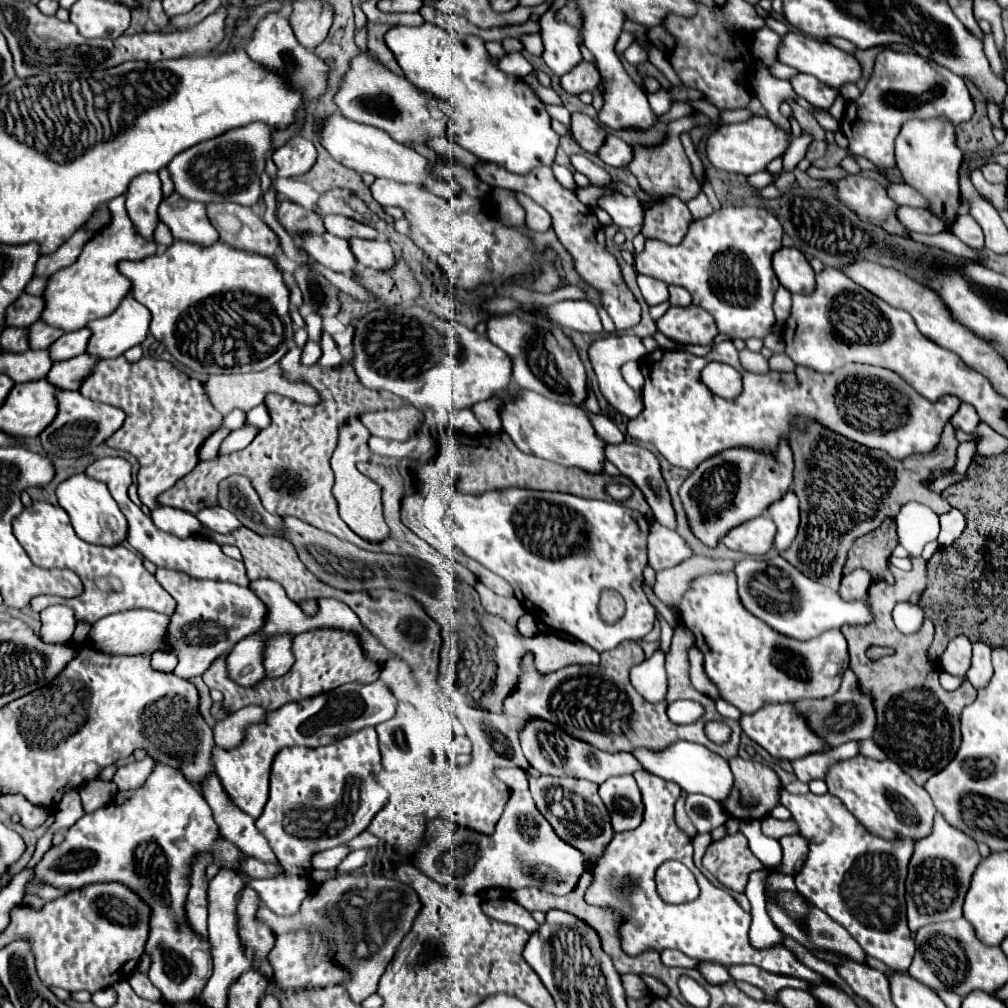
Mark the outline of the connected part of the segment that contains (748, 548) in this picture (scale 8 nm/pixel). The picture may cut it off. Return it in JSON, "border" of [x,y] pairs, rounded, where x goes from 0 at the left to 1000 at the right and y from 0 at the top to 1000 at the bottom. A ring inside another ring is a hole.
{"border":[[[752,512],[722,526],[716,538],[726,546],[746,552],[756,552],[766,544],[768,530],[770,530],[768,518],[764,518],[762,512]]]}

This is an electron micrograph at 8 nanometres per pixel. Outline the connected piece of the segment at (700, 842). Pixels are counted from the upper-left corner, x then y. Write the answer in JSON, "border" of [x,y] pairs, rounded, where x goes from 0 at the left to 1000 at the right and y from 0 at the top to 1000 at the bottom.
{"border":[[[692,827],[688,833],[687,833],[687,839],[688,839],[688,857],[690,861],[696,859],[696,849],[698,849],[698,841],[704,837],[704,829],[702,827]]]}

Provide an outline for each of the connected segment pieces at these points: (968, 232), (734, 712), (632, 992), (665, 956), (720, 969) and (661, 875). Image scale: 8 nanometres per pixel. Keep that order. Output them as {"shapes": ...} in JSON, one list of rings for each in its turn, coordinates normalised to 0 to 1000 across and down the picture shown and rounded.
{"shapes":[[[[954,214],[946,220],[944,224],[944,232],[950,234],[956,242],[964,244],[964,246],[974,246],[976,244],[976,232],[974,226],[968,222],[966,216],[962,214]]],[[[710,692],[708,694],[710,696],[710,704],[718,710],[718,712],[734,712],[734,706],[732,706],[732,702],[730,700],[724,700],[720,694],[716,694],[716,692]]],[[[619,968],[619,978],[623,990],[639,990],[643,986],[643,978],[637,974],[635,968]]],[[[657,942],[657,954],[661,958],[677,958],[677,960],[692,960],[694,952],[688,952],[688,950],[683,950],[679,948],[677,944],[673,942]]],[[[698,954],[698,956],[694,956],[694,960],[692,960],[692,962],[694,962],[694,964],[696,964],[696,968],[698,968],[702,974],[706,974],[706,976],[720,976],[720,974],[724,974],[724,972],[726,972],[726,968],[724,968],[722,960],[720,960],[720,958],[716,958],[716,956]]],[[[659,855],[651,865],[651,877],[655,891],[665,897],[685,895],[692,889],[690,871],[677,855]]]]}

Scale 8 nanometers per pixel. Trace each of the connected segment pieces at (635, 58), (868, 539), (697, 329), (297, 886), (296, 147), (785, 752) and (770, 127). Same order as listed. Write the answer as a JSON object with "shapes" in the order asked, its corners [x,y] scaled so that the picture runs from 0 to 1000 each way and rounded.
{"shapes":[[[[627,42],[623,48],[621,48],[621,60],[625,63],[631,63],[631,62],[637,62],[637,60],[643,60],[643,50],[637,42]]],[[[877,516],[875,522],[847,538],[841,550],[841,558],[837,562],[837,569],[851,562],[859,562],[865,569],[879,571],[881,577],[887,577],[887,571],[881,563],[881,554],[885,546],[891,542],[891,530],[887,516]]],[[[692,304],[665,306],[651,321],[657,331],[675,341],[706,341],[712,333],[708,315]]],[[[274,869],[268,873],[252,873],[246,879],[252,879],[260,895],[280,909],[296,905],[300,893],[308,887],[308,875],[298,869]]],[[[290,135],[280,147],[270,153],[270,159],[276,167],[276,177],[290,177],[304,173],[313,161],[313,147],[302,135]]],[[[760,698],[748,708],[736,708],[734,720],[738,728],[748,734],[752,740],[756,740],[764,750],[774,752],[774,754],[788,754],[792,750],[802,750],[802,748],[813,748],[821,746],[823,740],[817,740],[815,732],[804,724],[802,712],[790,704],[788,698]]],[[[746,115],[740,121],[714,125],[704,137],[702,137],[702,159],[720,171],[734,171],[734,173],[750,173],[760,169],[760,165],[768,159],[778,155],[782,147],[784,135],[780,129],[776,129],[772,123],[768,123],[760,115]]]]}

